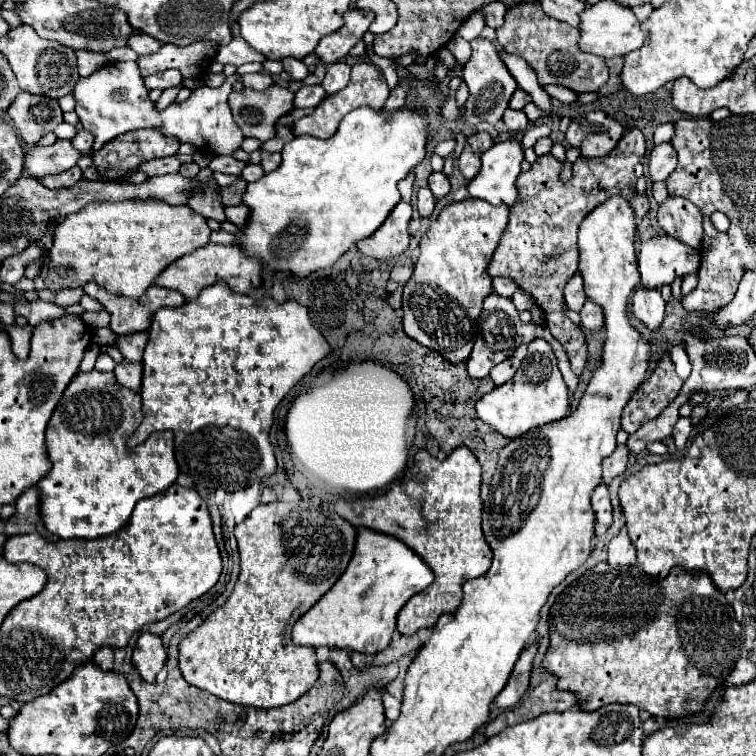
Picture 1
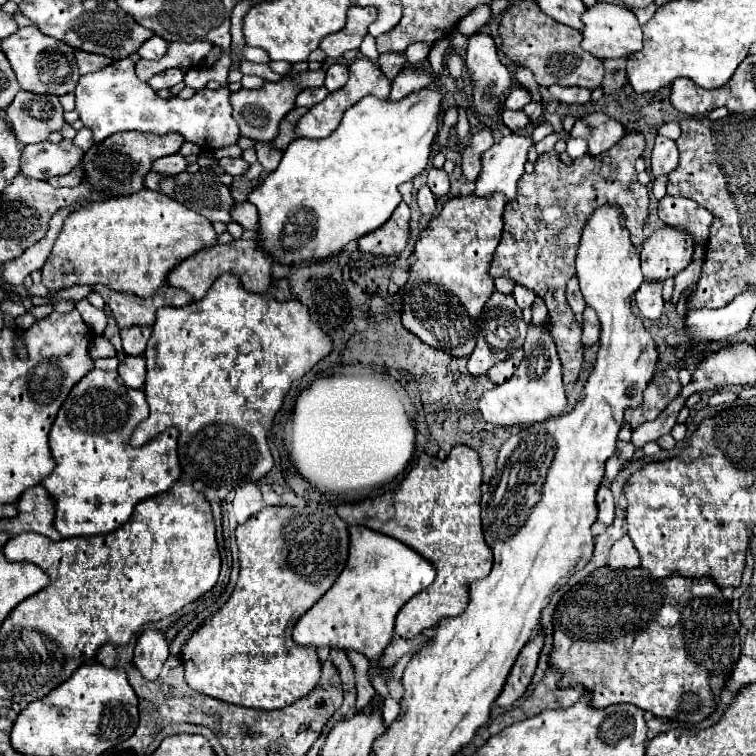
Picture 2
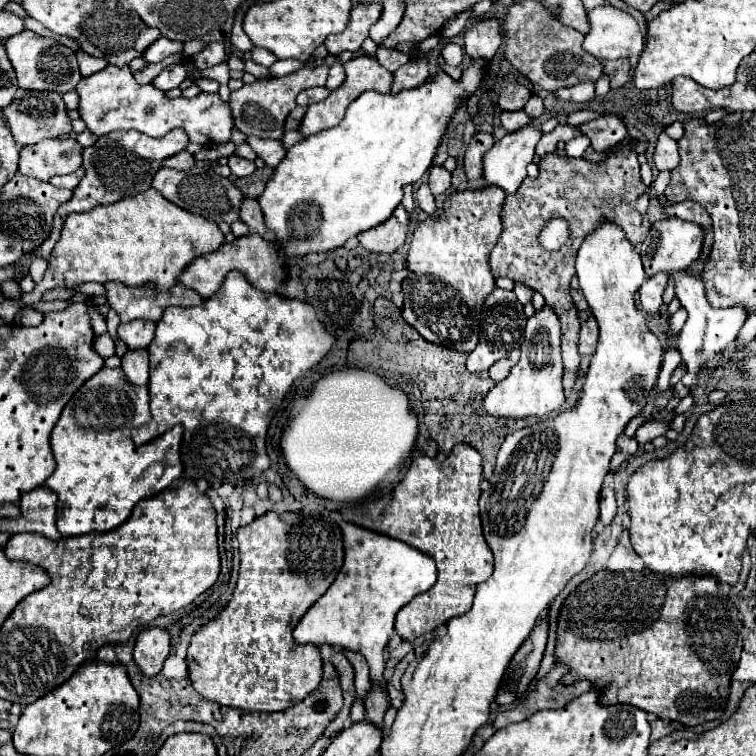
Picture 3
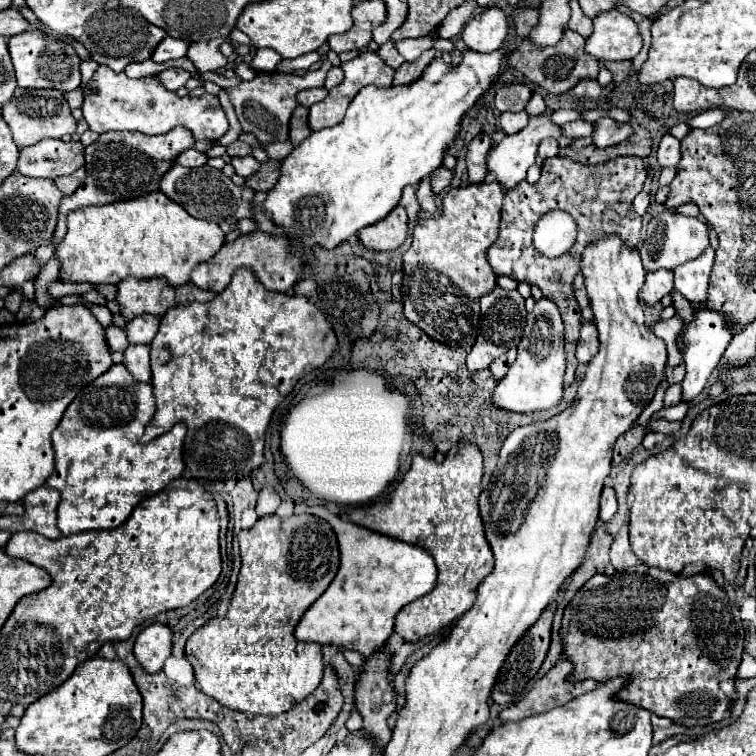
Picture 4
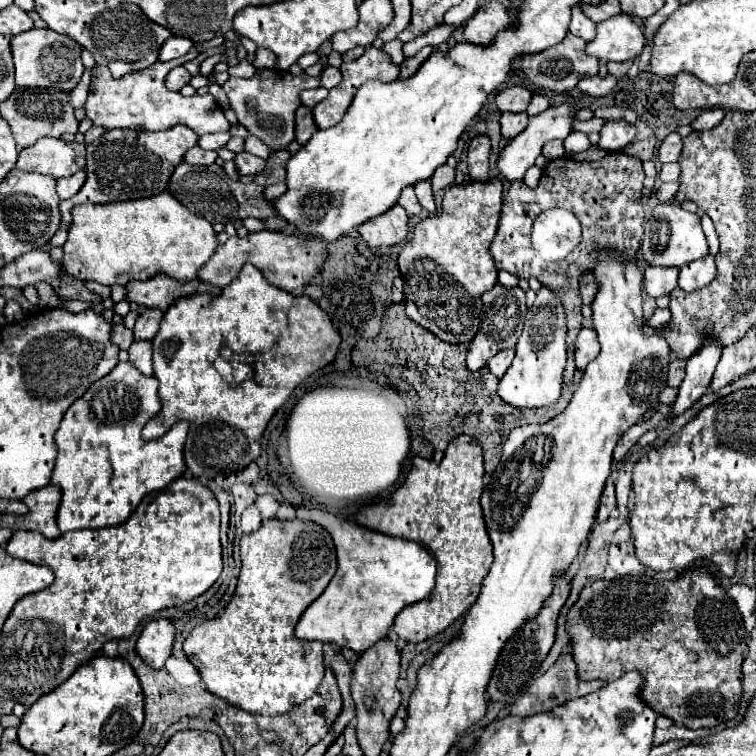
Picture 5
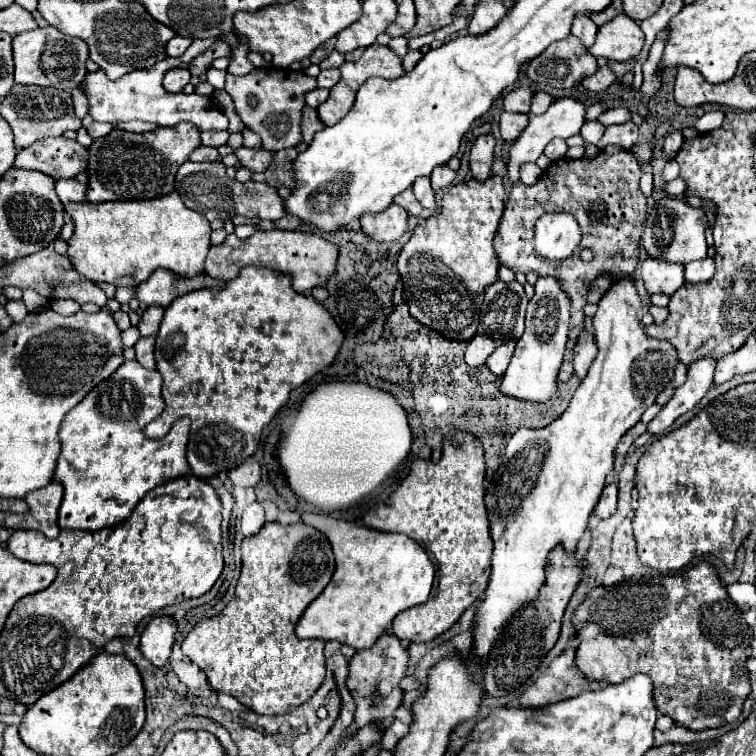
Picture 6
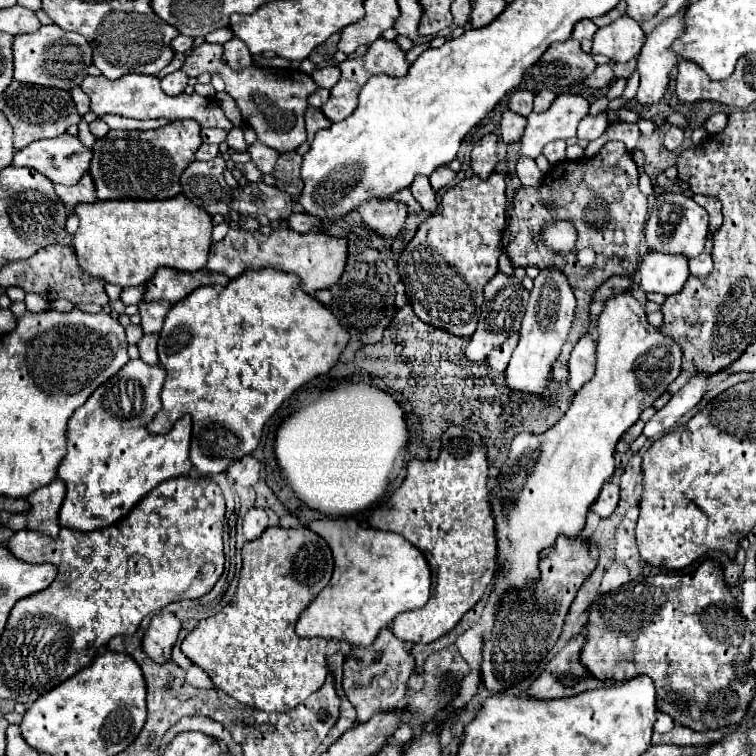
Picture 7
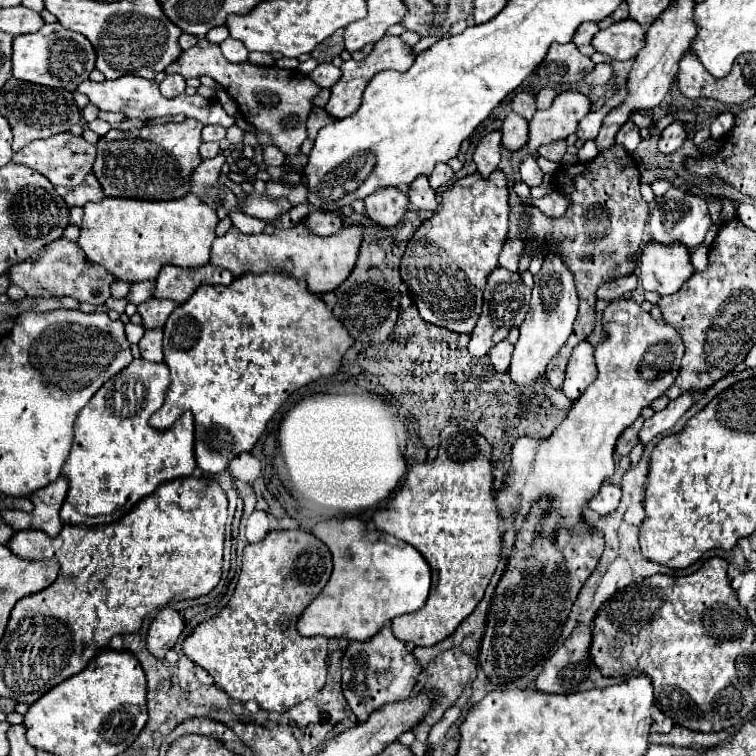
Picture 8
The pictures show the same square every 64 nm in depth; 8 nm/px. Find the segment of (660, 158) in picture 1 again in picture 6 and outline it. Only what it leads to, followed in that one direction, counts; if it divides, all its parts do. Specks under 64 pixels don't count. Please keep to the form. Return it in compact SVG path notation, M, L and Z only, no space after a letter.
M672 130L672 132L668 132L668 134L666 134L666 140L664 140L664 152L666 152L666 156L676 154L676 152L680 150L682 142L684 142L684 136L682 136L680 130Z

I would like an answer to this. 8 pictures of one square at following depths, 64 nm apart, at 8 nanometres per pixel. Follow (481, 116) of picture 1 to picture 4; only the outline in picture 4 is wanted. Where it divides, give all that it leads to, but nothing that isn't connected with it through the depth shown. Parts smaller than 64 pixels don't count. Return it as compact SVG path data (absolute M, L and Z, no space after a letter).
M488 6L480 10L462 30L462 40L476 52L494 52L508 34L508 18L502 8Z

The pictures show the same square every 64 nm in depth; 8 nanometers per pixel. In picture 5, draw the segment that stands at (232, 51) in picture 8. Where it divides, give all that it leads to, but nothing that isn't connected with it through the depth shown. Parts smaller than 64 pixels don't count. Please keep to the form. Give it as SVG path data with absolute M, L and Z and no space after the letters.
M240 60L236 66L228 68L228 74L230 76L240 76L240 78L246 78L246 76L254 76L256 68L248 62L248 60Z

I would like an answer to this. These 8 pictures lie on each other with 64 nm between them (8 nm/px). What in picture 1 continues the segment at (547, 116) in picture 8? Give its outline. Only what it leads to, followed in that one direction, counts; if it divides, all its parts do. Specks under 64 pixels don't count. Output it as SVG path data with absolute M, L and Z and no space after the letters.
M510 138L510 140L502 140L502 142L496 142L490 150L486 150L482 154L482 168L480 168L480 174L468 184L468 190L470 190L470 196L472 198L480 198L480 200L486 200L494 206L498 204L506 204L506 206L512 206L518 198L518 192L516 192L516 178L520 174L520 164L524 160L524 148L518 140Z

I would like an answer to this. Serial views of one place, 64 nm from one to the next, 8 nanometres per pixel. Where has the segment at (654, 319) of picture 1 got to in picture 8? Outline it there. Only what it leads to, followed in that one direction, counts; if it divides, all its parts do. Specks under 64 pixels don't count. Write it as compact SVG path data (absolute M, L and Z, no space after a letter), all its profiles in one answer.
M650 240L638 256L636 274L646 292L676 294L694 272L690 250L682 242L660 244Z

